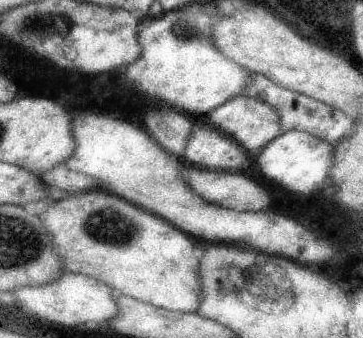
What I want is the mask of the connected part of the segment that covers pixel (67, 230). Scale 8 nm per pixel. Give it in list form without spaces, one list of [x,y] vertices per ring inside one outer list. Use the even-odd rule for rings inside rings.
[[[88,190],[80,195],[74,197],[66,197],[66,199],[58,199],[58,201],[51,201],[48,204],[48,209],[39,215],[39,219],[43,221],[44,227],[47,228],[47,233],[51,238],[51,247],[56,254],[59,255],[60,261],[63,263],[63,269],[66,272],[85,275],[94,278],[96,281],[107,285],[111,291],[118,292],[131,298],[136,298],[138,301],[149,303],[150,305],[179,312],[194,312],[199,304],[199,295],[202,293],[202,284],[199,280],[197,272],[198,260],[194,253],[194,246],[192,241],[188,239],[188,235],[173,227],[168,221],[161,219],[159,216],[153,215],[151,212],[145,211],[113,193],[102,192],[101,190]]]

